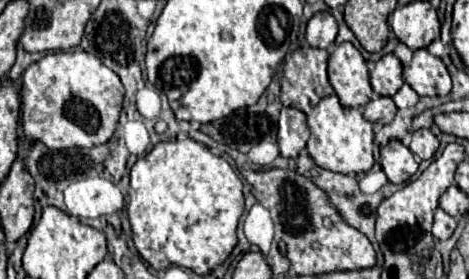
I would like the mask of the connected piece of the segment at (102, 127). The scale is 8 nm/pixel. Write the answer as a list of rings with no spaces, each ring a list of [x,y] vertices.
[[[55,52],[25,68],[19,76],[21,124],[25,136],[41,140],[53,150],[91,148],[105,144],[117,126],[123,84],[97,56],[89,52]]]

